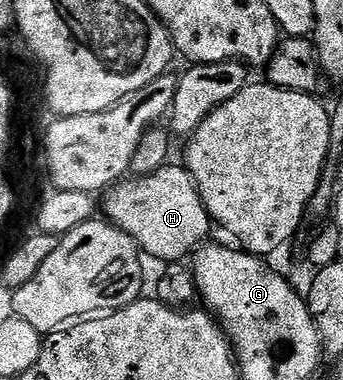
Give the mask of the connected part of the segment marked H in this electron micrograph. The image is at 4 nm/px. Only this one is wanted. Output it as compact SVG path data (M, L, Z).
M166 163L162 169L150 177L133 177L122 180L104 194L103 213L112 224L119 226L138 247L142 254L150 253L160 263L181 263L186 260L206 240L211 226L211 218L199 195L196 183L184 164Z

